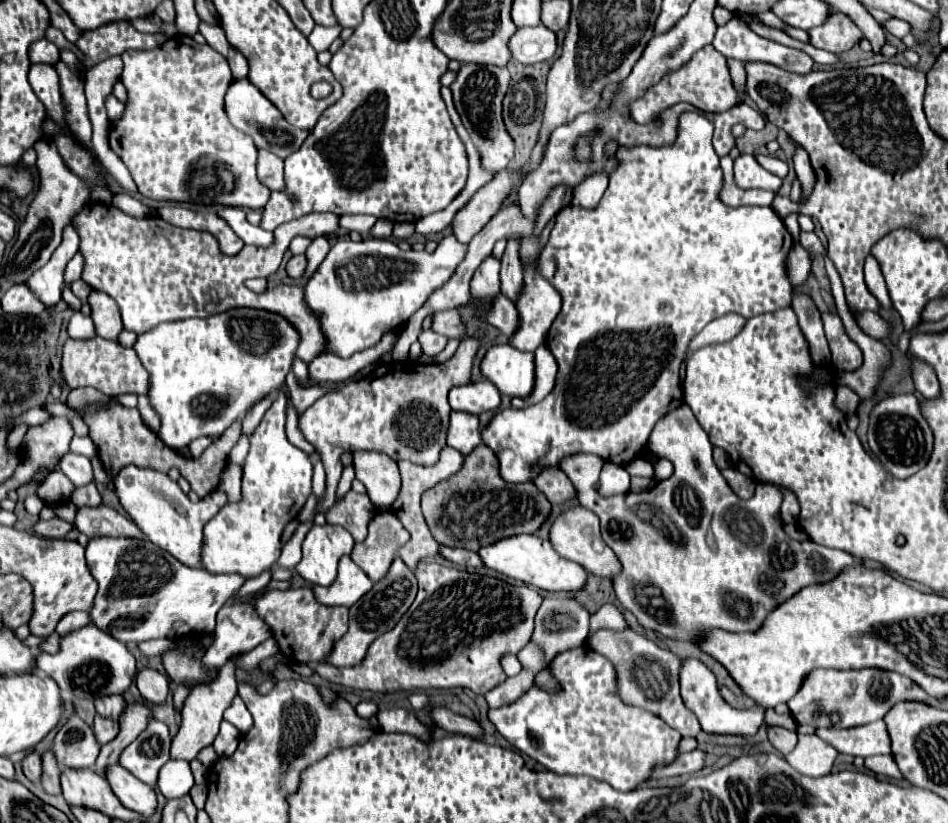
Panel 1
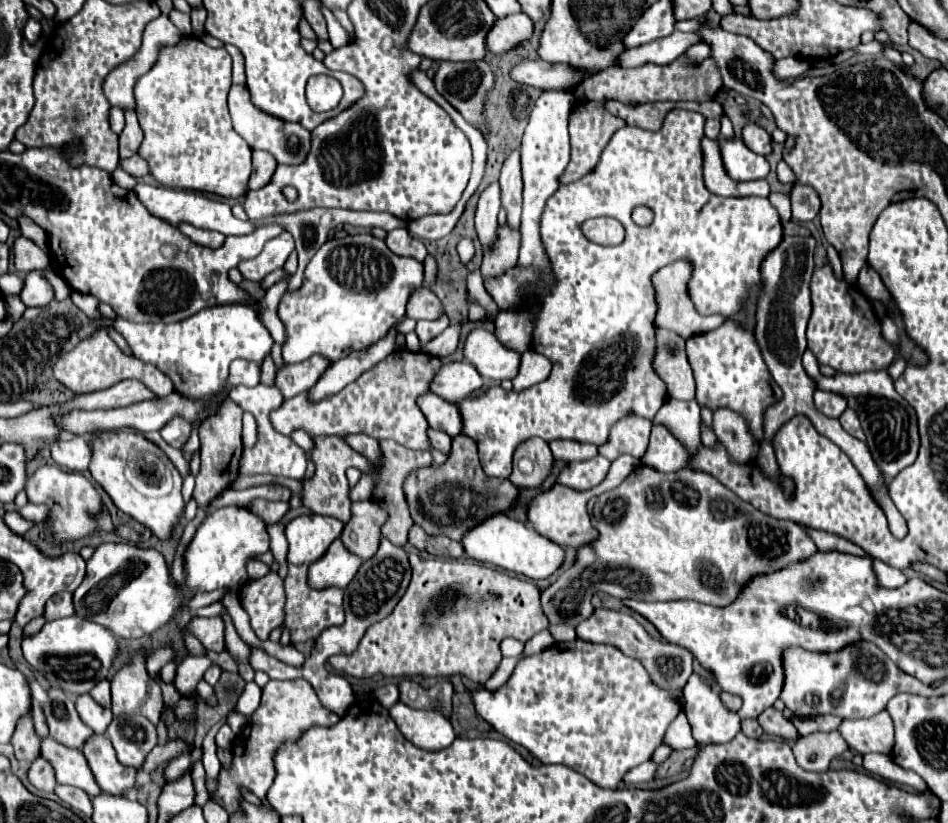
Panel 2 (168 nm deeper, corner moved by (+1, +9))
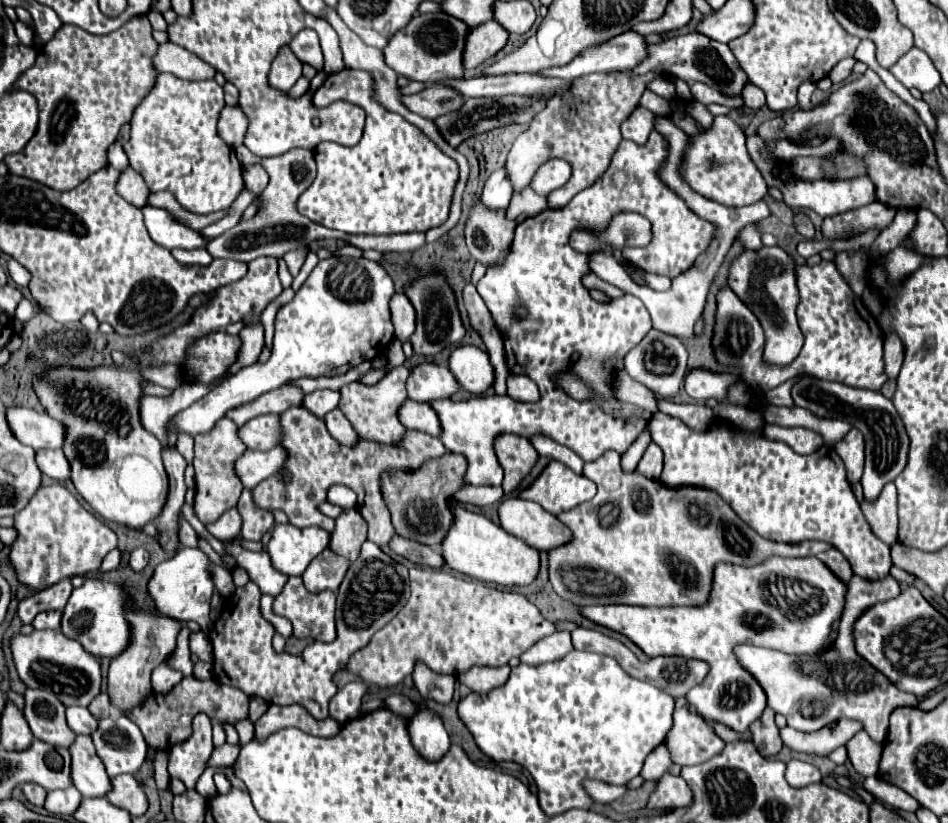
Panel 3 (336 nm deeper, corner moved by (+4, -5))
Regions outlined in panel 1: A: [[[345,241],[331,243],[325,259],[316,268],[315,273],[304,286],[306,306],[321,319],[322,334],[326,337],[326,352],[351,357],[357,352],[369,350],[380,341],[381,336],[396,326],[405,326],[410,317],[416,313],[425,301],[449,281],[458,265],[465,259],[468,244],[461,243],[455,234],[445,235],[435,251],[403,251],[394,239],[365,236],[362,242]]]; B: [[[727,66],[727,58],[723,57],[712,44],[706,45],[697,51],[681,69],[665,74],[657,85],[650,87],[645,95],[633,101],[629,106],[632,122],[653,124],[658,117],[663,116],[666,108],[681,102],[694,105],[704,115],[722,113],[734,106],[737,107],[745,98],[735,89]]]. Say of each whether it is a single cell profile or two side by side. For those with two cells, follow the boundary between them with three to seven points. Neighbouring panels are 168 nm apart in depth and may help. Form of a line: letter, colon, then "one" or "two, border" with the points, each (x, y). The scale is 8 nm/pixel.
A: one
B: one

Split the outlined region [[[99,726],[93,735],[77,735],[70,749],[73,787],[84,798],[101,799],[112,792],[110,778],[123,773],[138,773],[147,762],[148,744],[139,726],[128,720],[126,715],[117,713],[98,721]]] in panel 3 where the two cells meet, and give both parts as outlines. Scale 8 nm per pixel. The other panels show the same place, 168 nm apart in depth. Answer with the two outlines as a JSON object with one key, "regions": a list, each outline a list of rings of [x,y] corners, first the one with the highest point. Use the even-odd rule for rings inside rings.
{"regions":[[[[117,713],[99,720],[98,723],[97,731],[93,732],[91,739],[97,754],[100,756],[101,761],[103,761],[108,778],[114,778],[123,773],[138,773],[144,762],[147,762],[146,755],[149,747],[139,726],[135,722],[128,720],[126,715]]],[[[77,735],[70,749],[73,787],[84,798],[101,799],[112,792],[103,761],[97,754],[91,735]]]]}

